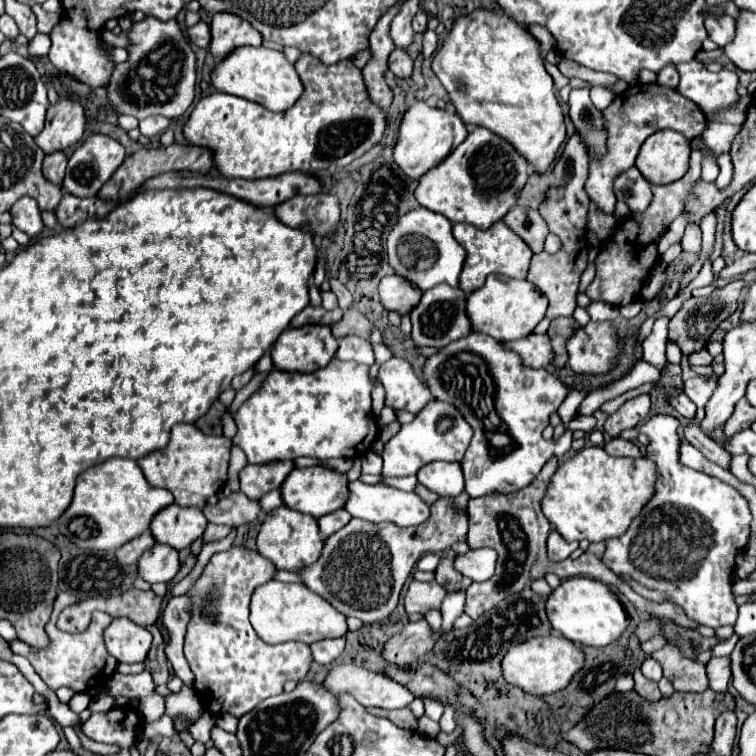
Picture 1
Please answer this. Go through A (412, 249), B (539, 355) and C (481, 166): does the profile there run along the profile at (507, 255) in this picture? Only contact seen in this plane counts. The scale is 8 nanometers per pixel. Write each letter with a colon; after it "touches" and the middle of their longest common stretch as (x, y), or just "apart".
A: touches (464, 250)
B: apart
C: touches (476, 226)

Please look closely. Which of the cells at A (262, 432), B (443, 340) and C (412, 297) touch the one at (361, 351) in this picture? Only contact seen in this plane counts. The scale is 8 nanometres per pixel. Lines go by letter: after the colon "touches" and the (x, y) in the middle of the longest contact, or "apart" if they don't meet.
A: touches (351, 361)
B: apart
C: apart

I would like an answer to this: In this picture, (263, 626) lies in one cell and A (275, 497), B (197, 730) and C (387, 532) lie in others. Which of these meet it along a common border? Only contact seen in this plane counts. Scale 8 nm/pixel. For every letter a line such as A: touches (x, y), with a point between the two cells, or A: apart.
A: apart
B: apart
C: touches (324, 598)

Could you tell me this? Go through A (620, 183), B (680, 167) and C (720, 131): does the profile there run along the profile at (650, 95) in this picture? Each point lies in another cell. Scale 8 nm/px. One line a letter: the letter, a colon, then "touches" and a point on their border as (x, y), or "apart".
A: touches (616, 176)
B: touches (659, 130)
C: touches (704, 129)

